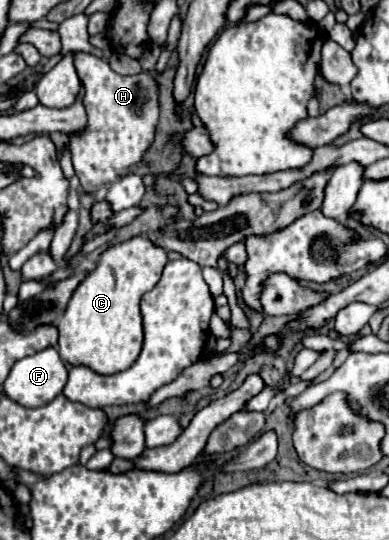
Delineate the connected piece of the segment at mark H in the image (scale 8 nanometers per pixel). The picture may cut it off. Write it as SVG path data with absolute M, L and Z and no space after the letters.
M82 52L74 54L74 66L82 82L82 104L88 120L80 132L68 134L70 152L82 190L96 192L140 162L152 146L160 114L158 82L146 70L134 76L116 74L106 60Z

